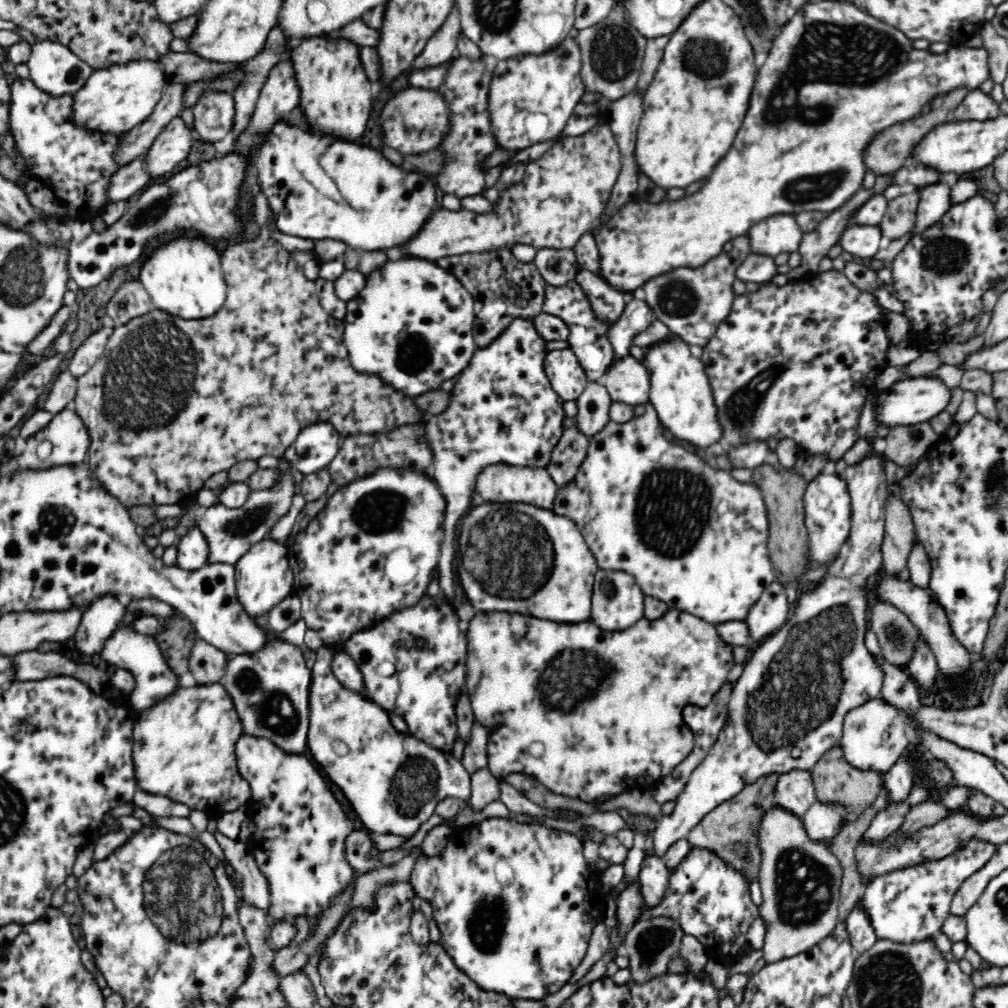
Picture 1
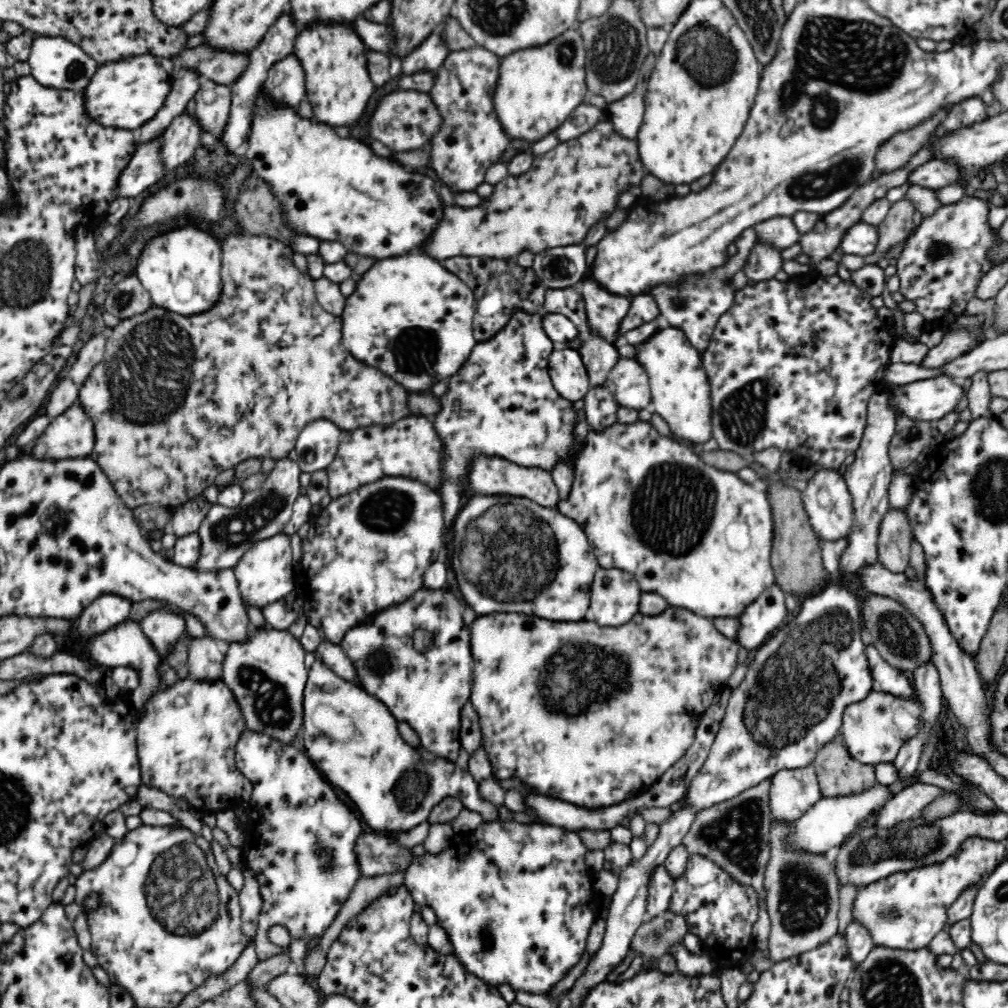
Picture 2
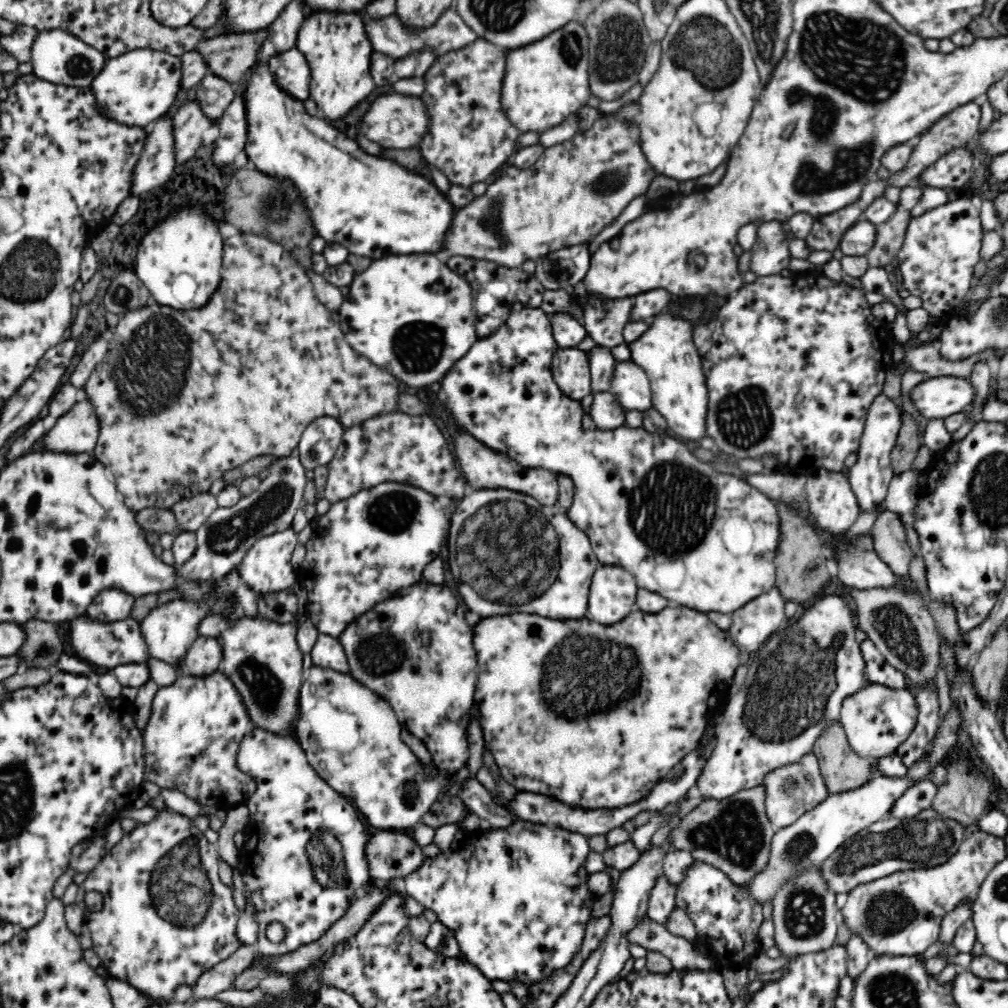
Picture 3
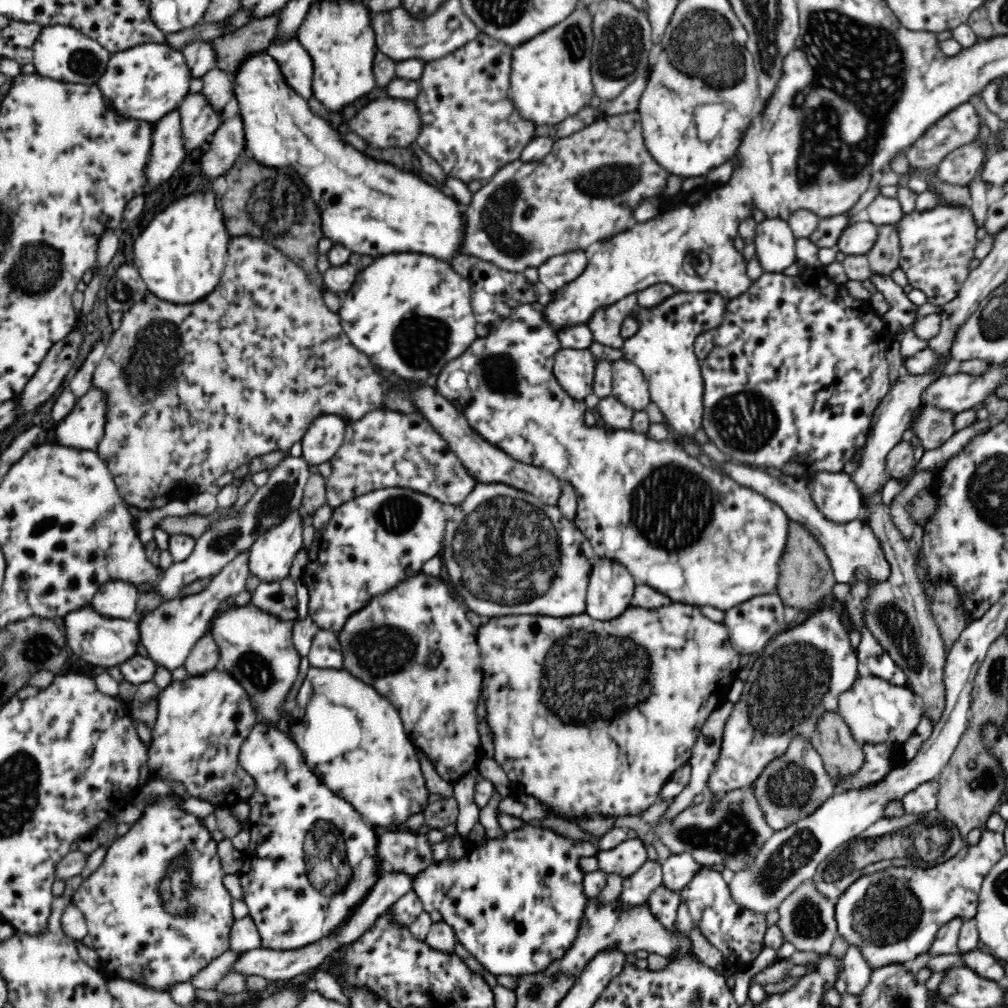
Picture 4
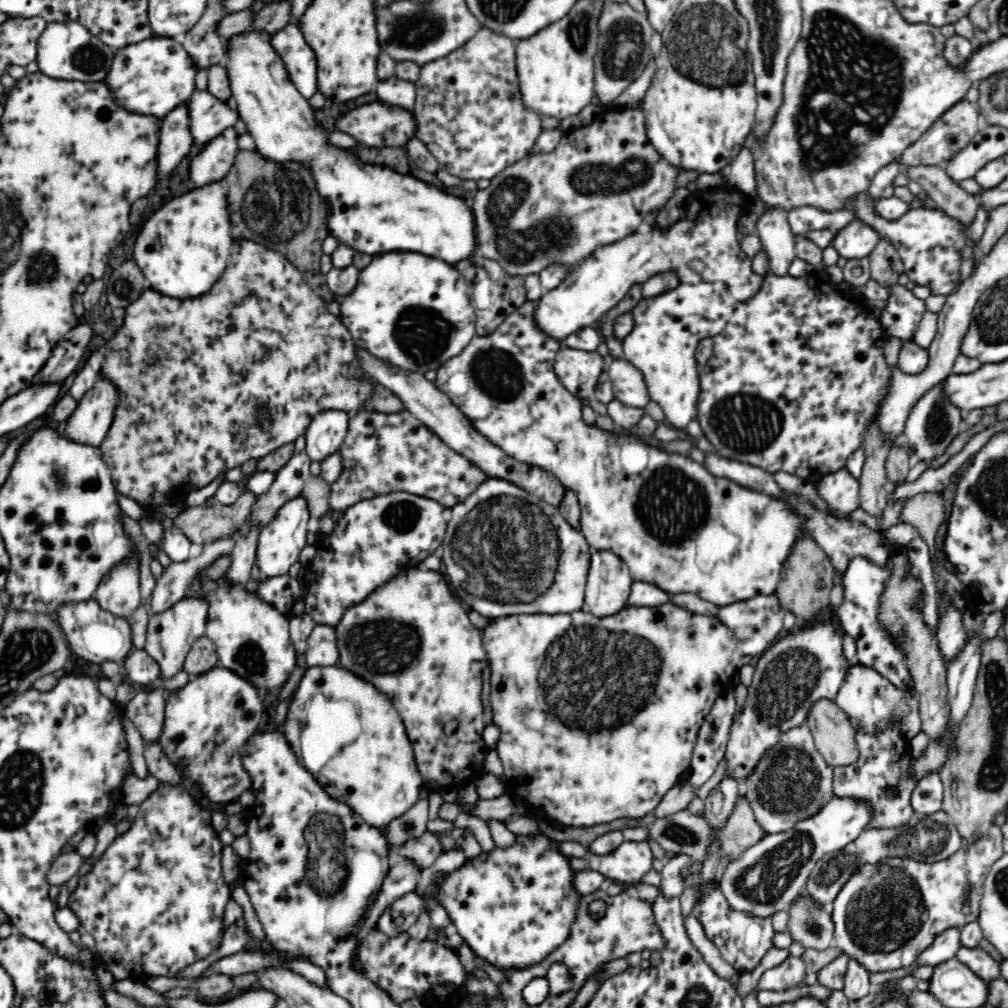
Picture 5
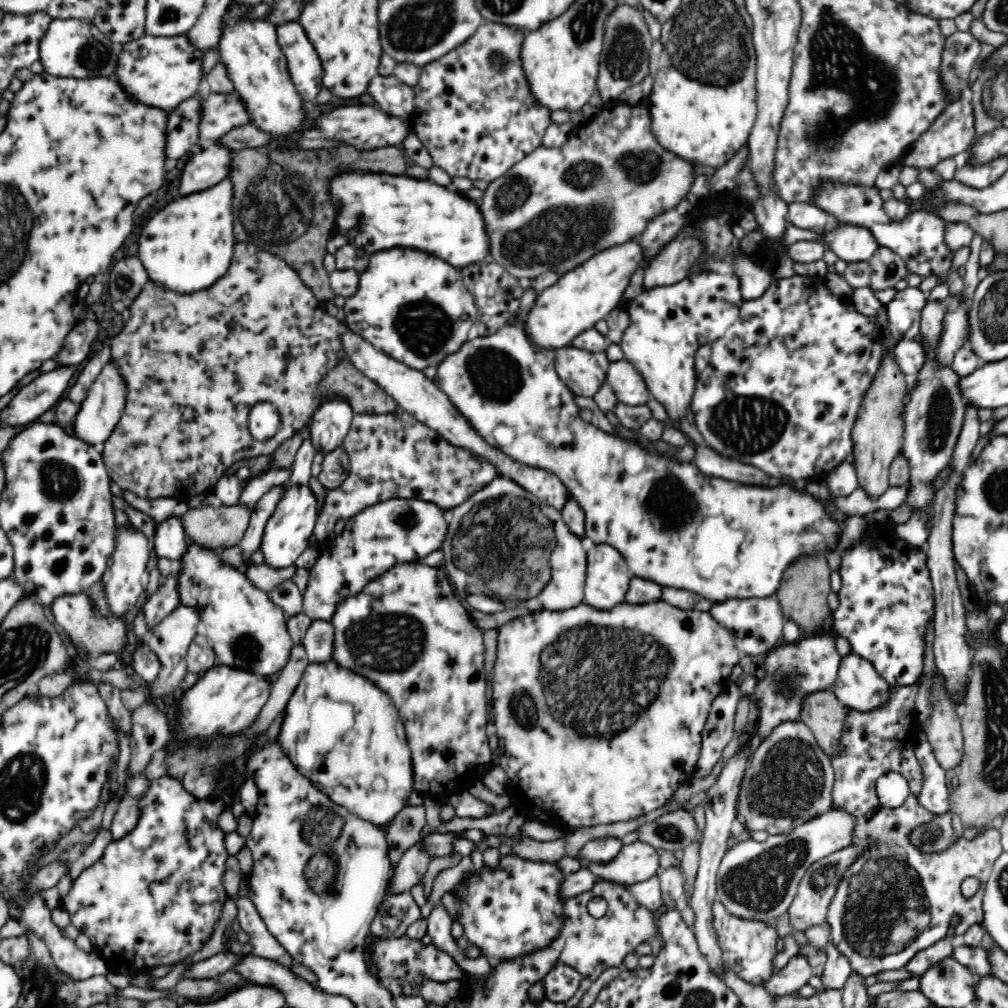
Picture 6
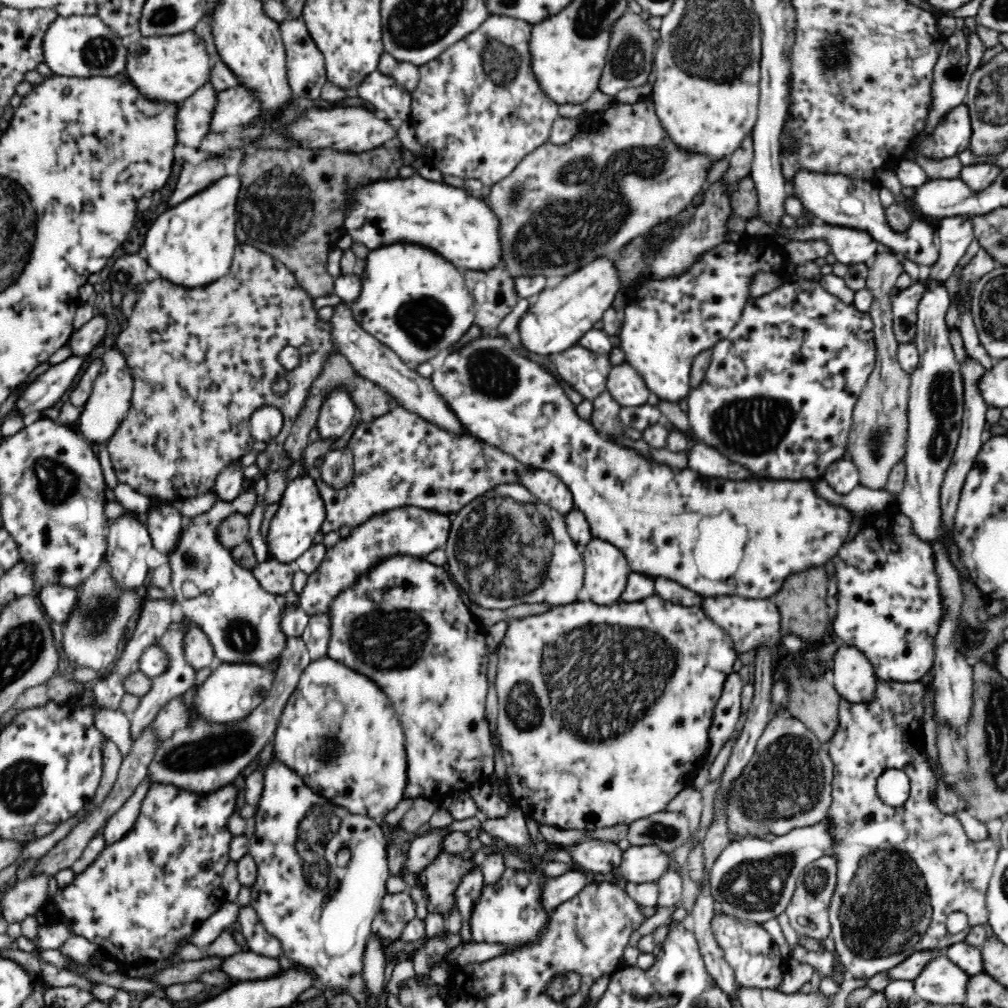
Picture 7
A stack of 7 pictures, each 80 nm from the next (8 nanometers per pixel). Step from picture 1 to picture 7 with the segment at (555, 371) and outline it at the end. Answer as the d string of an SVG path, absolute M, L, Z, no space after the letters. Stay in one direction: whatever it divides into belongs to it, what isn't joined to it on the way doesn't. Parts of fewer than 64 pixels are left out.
M576 344L551 358L560 380L585 399L594 399L607 389L607 378L612 368L608 355Z

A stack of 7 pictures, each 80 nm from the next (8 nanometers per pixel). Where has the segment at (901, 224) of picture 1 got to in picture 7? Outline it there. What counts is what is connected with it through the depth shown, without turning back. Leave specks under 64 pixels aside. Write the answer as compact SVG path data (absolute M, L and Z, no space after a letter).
M880 249L875 255L872 266L868 269L865 288L874 297L870 316L874 323L876 343L876 364L870 373L864 390L858 395L852 416L852 429L848 438L848 453L857 466L860 483L864 489L884 490L896 462L903 460L907 444L908 399L911 374L907 373L898 362L897 348L899 342L893 329L890 290L898 277L904 272L900 256L889 249Z

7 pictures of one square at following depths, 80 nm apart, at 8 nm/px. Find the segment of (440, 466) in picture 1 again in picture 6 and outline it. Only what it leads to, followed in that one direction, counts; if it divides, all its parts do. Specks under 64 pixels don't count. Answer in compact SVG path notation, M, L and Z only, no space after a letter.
M519 310L512 314L511 319L507 317L504 326L501 326L494 334L479 336L468 340L454 354L447 356L439 365L436 376L433 378L438 388L448 395L454 403L456 409L461 412L462 417L476 430L479 436L484 438L488 444L502 450L504 454L511 456L522 465L527 465L536 469L552 472L569 490L570 496L582 507L584 513L584 530L586 541L596 546L604 544L612 546L624 557L629 571L634 577L655 582L663 587L671 589L684 589L695 592L700 596L711 600L713 603L721 603L728 599L739 598L762 598L774 595L778 590L785 570L792 565L794 560L801 555L827 554L829 545L835 542L834 536L840 534L841 529L826 512L822 509L822 504L808 493L791 490L788 486L776 485L774 488L758 488L758 486L744 486L738 482L722 478L710 478L702 473L694 462L686 462L678 458L672 458L646 450L636 441L628 441L615 435L611 435L595 427L592 423L584 422L580 418L581 409L577 406L574 398L576 397L564 384L564 381L555 371L556 348L544 348L538 346L527 335L525 322L527 314L519 317Z

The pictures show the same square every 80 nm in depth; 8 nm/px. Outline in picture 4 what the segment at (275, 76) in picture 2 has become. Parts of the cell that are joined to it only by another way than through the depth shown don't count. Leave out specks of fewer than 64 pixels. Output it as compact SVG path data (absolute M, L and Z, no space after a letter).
M297 37L281 43L272 41L266 47L265 54L278 64L284 81L294 92L306 100L313 96L314 64L306 49L298 43Z

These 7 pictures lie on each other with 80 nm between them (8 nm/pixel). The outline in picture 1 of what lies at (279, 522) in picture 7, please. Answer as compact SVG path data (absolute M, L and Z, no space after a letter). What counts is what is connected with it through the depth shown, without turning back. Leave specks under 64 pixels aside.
M263 539L254 544L235 564L236 594L244 611L256 620L291 595L292 571L288 565L289 543Z

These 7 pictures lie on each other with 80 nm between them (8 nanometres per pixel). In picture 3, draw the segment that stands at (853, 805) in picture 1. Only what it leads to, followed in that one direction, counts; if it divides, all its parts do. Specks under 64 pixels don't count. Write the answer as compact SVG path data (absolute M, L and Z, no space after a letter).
M834 723L818 738L813 753L828 794L864 786L872 777L873 761L858 755L848 742L841 723Z

